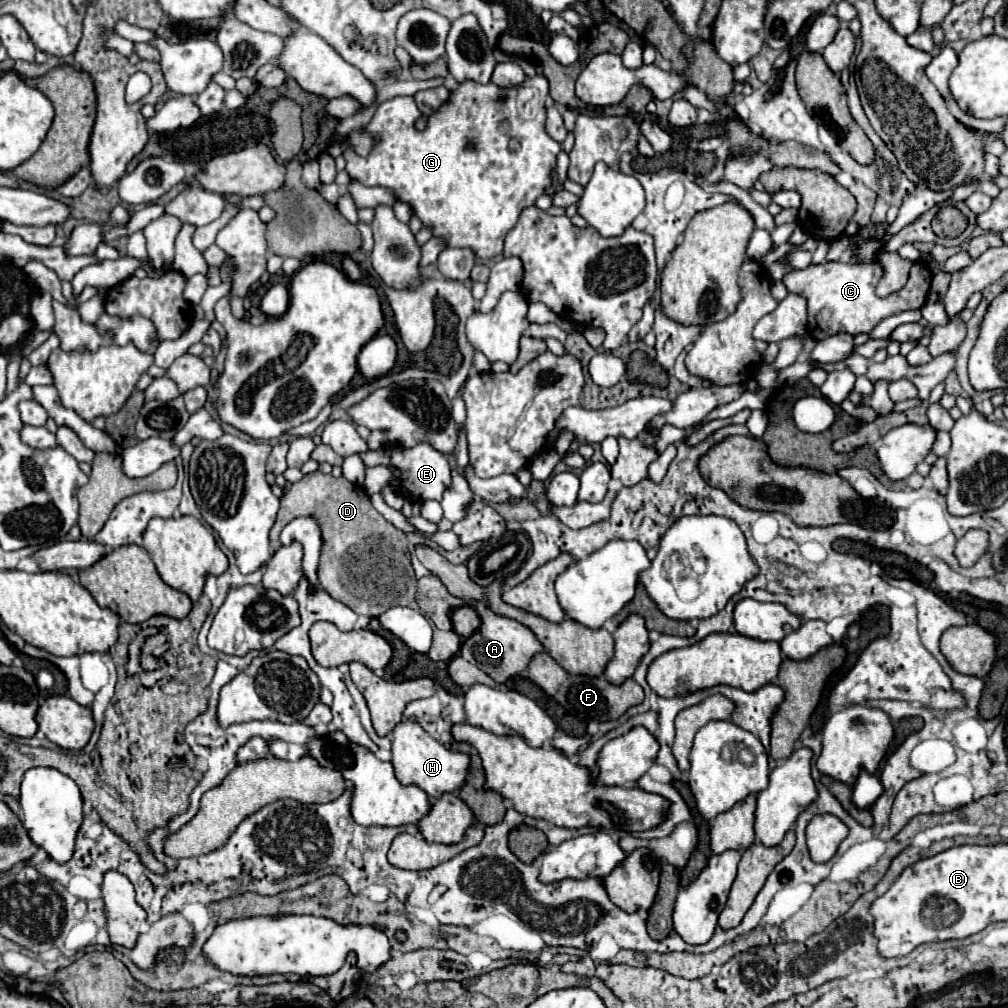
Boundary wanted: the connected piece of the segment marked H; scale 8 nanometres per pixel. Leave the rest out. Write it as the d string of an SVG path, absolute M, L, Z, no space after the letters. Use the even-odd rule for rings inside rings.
M400 721L392 731L392 765L402 785L416 785L424 789L432 799L438 799L444 793L456 793L462 789L468 777L470 757L446 749L442 743L432 739L418 723Z

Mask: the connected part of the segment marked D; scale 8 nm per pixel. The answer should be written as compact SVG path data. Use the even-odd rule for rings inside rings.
M320 471L304 475L300 481L292 483L290 489L284 491L280 499L280 511L276 515L274 527L270 529L270 547L272 551L280 549L280 531L286 523L300 515L314 515L322 527L322 557L318 569L318 581L326 593L330 593L336 601L348 605L356 615L374 617L374 605L366 605L366 601L354 601L346 589L342 589L342 581L338 581L338 561L342 561L342 553L354 545L354 541L366 541L366 537L406 537L400 529L388 523L370 503L370 497L364 493L360 485L350 483L346 477L324 475Z

